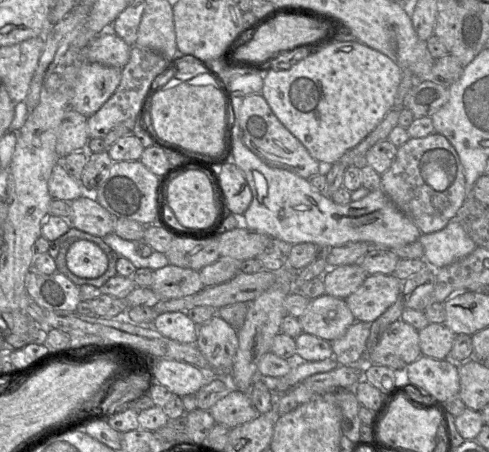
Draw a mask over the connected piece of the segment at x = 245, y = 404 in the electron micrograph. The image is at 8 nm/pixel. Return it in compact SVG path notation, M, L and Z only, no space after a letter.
M231 389L209 410L217 424L233 428L252 421L257 416L248 392Z

